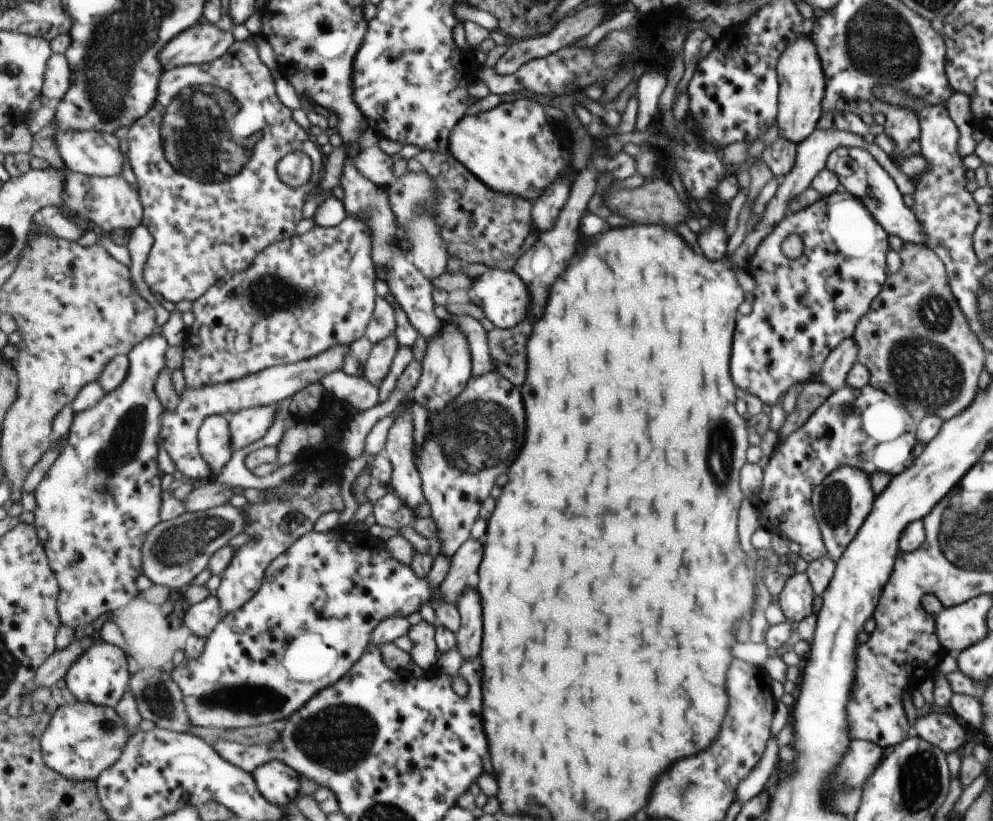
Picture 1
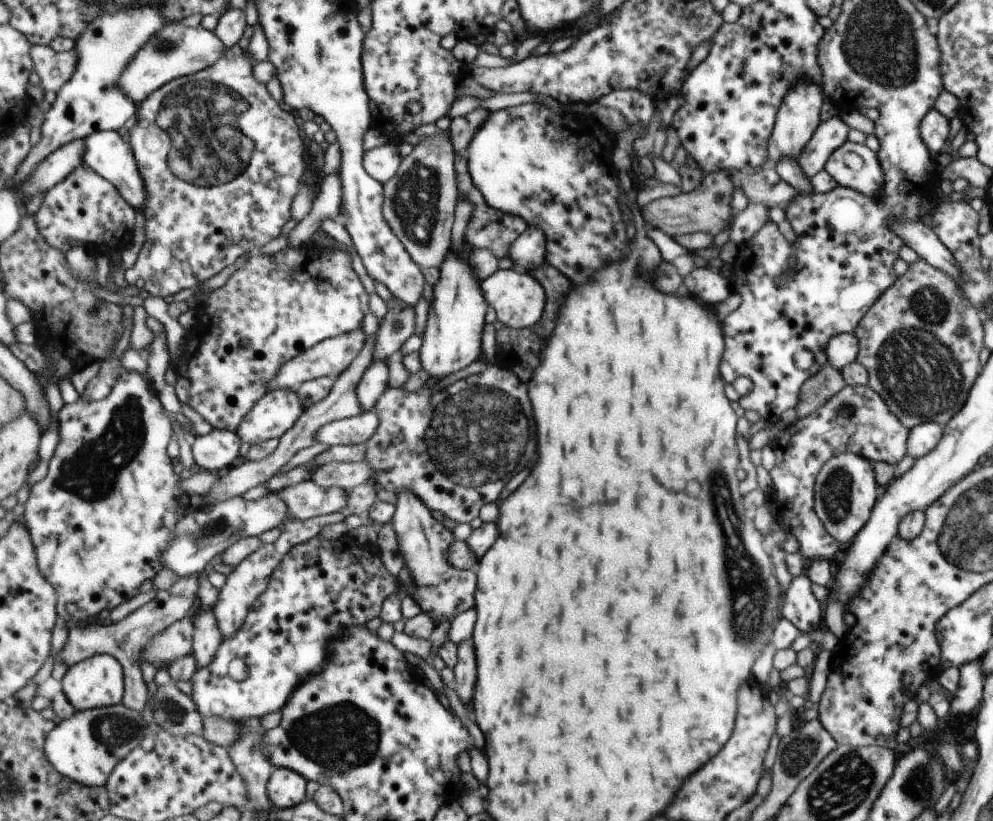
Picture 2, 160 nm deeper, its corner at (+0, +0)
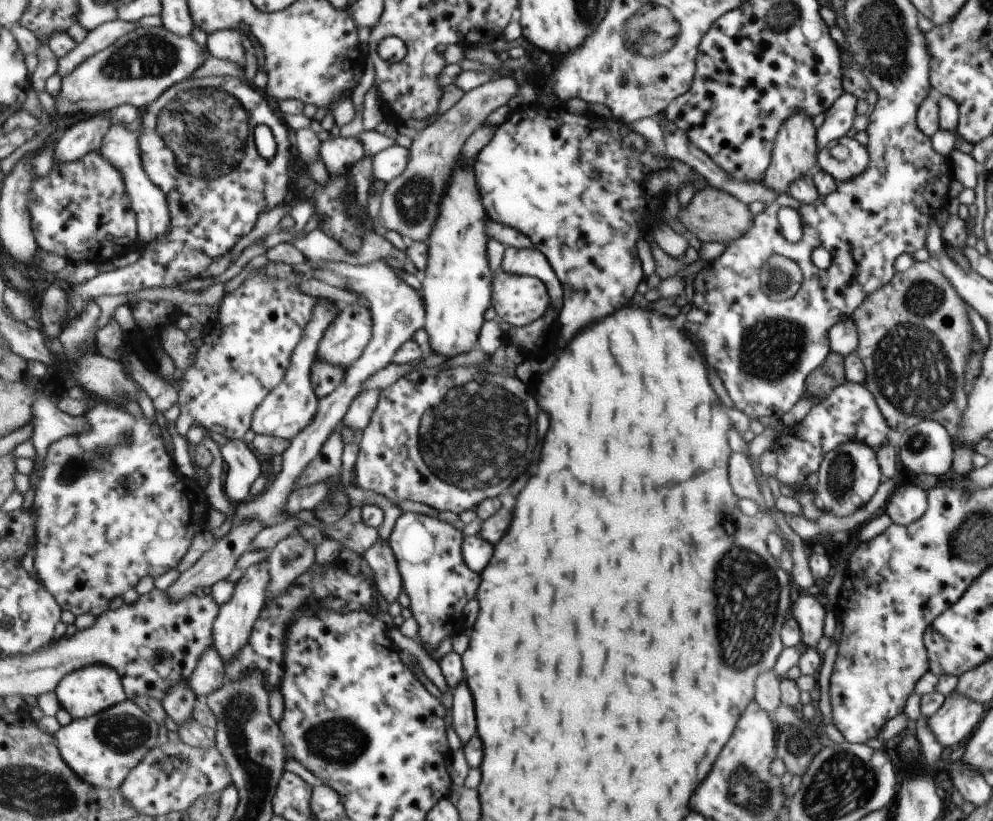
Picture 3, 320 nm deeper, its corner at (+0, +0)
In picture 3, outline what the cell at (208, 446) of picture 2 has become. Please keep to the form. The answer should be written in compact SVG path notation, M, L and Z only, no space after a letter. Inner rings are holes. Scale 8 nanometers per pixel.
M235 439L227 442L219 451L228 466L227 478L222 485L225 496L231 503L251 498L251 486L263 471L254 448L241 439Z

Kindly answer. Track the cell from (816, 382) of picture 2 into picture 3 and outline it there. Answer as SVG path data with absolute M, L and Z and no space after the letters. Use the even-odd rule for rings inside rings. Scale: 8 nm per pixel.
M830 352L827 360L807 378L805 395L813 395L821 400L827 392L843 382L845 382L844 357L836 352Z

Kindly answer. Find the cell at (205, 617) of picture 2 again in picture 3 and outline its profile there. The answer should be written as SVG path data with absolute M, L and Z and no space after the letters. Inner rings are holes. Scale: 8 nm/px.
M215 646L202 658L193 676L188 680L197 699L205 700L211 693L217 692L226 683L226 668L223 658Z

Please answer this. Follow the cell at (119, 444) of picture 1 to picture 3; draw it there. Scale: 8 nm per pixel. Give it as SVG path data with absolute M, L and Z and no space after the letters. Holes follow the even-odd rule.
M101 401L94 403L90 409L85 412L89 421L89 430L76 437L63 437L48 448L44 468L42 470L42 481L38 484L36 497L34 500L35 509L38 510L38 521L36 524L36 544L34 566L43 584L52 592L63 610L69 610L74 616L79 614L92 614L94 617L100 617L111 608L111 602L117 596L123 596L127 590L136 588L138 582L145 576L159 578L161 574L169 572L171 568L178 568L180 562L184 560L193 546L195 532L199 526L205 522L205 516L210 510L207 502L195 504L193 498L197 498L195 490L183 490L181 486L181 476L175 470L173 458L169 456L167 446L164 443L164 428L159 430L157 425L151 424L147 418L135 418L124 405Z

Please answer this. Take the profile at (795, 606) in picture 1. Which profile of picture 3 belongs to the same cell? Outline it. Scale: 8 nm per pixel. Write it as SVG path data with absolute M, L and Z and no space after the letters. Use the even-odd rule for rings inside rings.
M798 592L792 608L791 615L800 628L800 642L805 648L813 647L819 642L822 637L823 618L825 611L822 605L810 593L803 594Z

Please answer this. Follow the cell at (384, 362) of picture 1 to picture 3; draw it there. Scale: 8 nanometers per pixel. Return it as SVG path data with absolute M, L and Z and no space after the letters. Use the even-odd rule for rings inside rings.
M370 389L359 393L351 403L343 423L357 433L361 433L362 436L375 414L375 410L377 410L380 392Z

